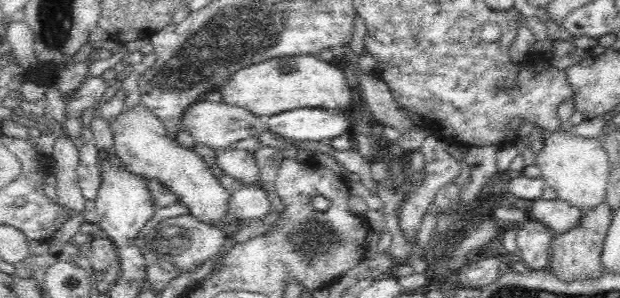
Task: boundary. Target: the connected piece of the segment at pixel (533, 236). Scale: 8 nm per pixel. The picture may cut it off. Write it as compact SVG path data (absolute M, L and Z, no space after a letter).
M528 217L516 227L515 240L523 263L532 270L550 268L551 241L555 236L551 229Z

